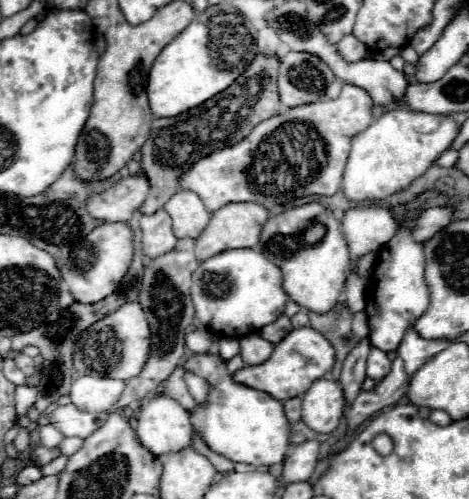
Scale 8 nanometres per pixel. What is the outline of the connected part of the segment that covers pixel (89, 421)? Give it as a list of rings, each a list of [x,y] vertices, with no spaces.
[[[73,404],[59,406],[51,414],[51,424],[63,434],[63,436],[79,436],[79,438],[89,438],[95,430],[99,430],[105,420],[109,418],[107,412],[101,414],[91,414],[75,408]]]

